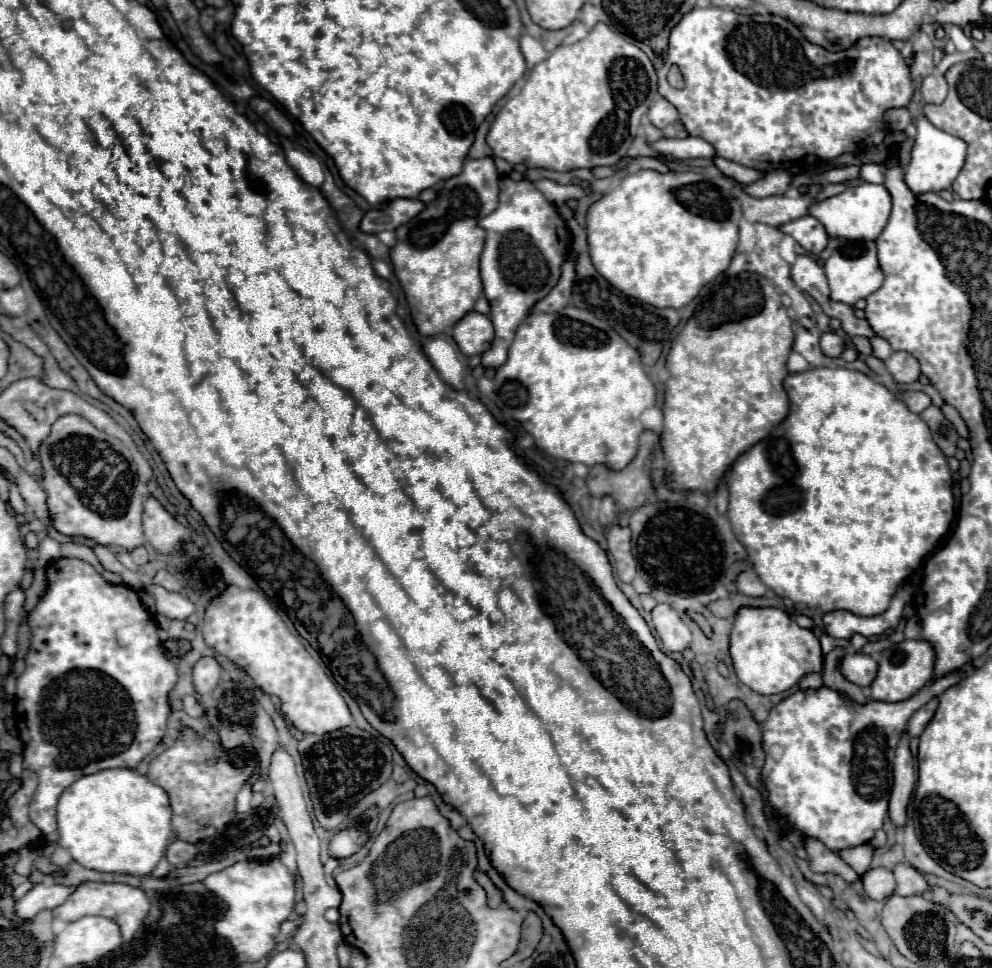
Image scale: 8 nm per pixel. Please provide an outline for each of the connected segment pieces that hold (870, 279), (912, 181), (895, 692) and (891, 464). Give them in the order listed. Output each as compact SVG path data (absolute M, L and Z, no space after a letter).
M841 241L823 267L829 281L829 297L839 303L855 305L859 299L877 291L883 283L883 271L877 263L877 247L873 241Z
M923 115L917 121L917 137L915 137L915 145L913 145L913 155L911 155L911 163L905 171L905 183L907 187L915 193L939 193L943 189L949 189L955 181L955 177L959 175L963 163L965 163L965 155L967 155L967 145L953 135L947 135L945 131L935 129Z
M905 639L881 653L879 661L879 673L875 681L871 683L871 699L879 701L903 701L915 695L923 683L929 683L933 679L935 671L935 649L925 639Z
M843 367L809 369L803 373L787 375L783 385L791 401L789 415L771 431L767 439L755 443L749 451L739 455L739 459L731 467L727 517L731 521L733 533L739 539L739 543L747 549L749 561L753 563L753 569L759 575L759 579L767 587L771 587L779 597L787 597L793 603L805 603L807 607L819 607L823 613L845 609L855 615L879 615L889 607L895 589L903 583L905 577L913 573L915 567L919 567L925 555L929 555L935 549L937 541L947 533L953 521L953 479L947 459L931 439L927 423L917 413L911 413L895 393L891 393L887 387L875 383L859 371L849 371Z

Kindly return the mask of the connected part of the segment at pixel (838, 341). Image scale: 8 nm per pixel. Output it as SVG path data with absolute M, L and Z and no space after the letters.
M829 331L829 333L821 335L821 347L827 357L841 357L841 353L845 349L845 341L837 333Z

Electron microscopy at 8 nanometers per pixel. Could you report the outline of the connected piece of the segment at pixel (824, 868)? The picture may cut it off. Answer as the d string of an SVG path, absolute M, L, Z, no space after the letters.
M807 837L805 839L805 849L809 853L809 863L811 863L811 869L817 871L817 873L835 873L835 875L841 875L847 883L853 883L857 881L857 873L851 871L851 867L847 867L839 855L829 849L825 843L821 843L819 839L813 839L813 837Z

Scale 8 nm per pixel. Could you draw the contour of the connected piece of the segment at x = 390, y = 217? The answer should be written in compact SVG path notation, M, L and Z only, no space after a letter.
M395 199L383 209L369 209L363 215L359 229L365 233L379 233L383 229L395 231L399 225L413 219L423 207L425 205L419 199Z

